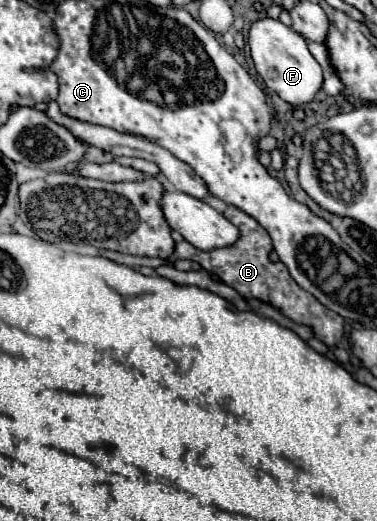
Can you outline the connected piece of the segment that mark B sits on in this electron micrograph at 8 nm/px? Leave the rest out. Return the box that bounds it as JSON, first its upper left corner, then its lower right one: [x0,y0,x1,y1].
[171,207,343,347]

